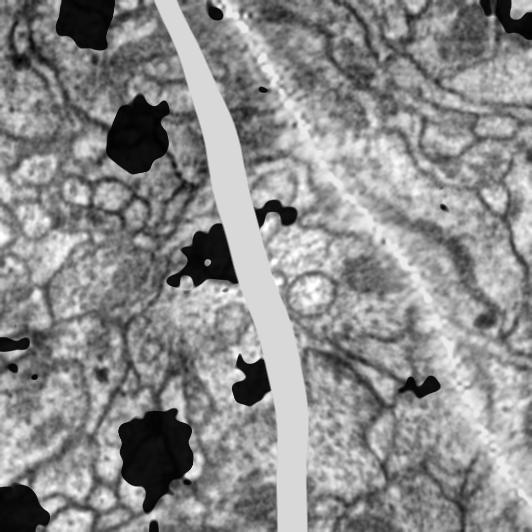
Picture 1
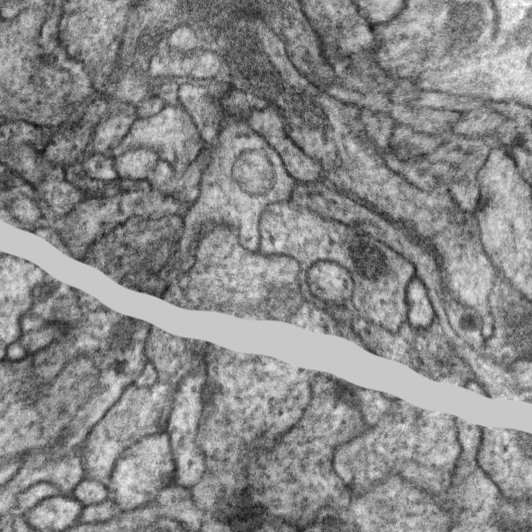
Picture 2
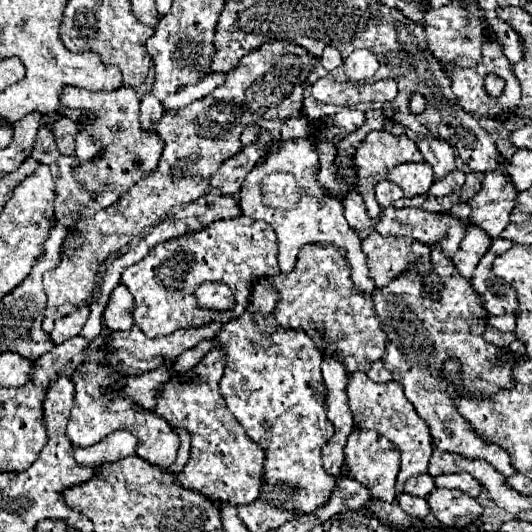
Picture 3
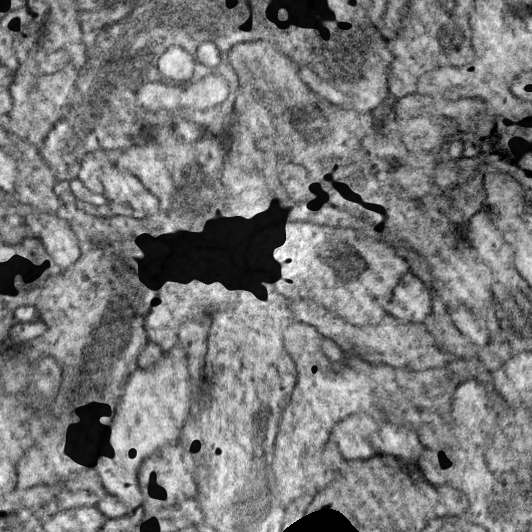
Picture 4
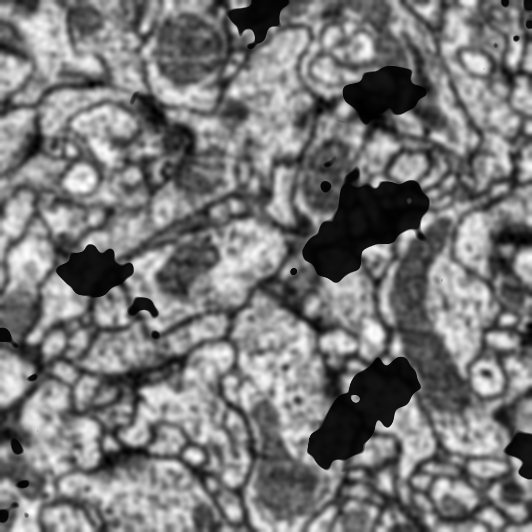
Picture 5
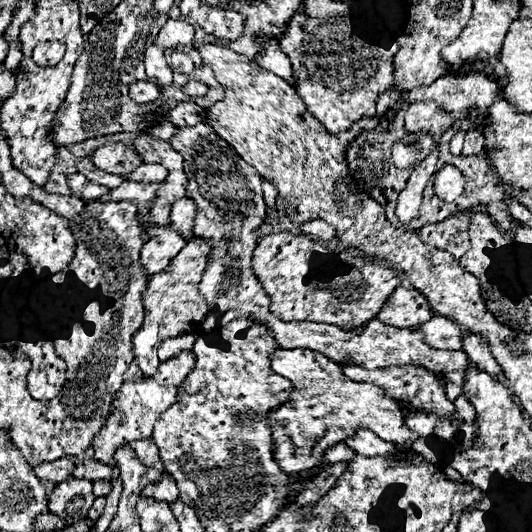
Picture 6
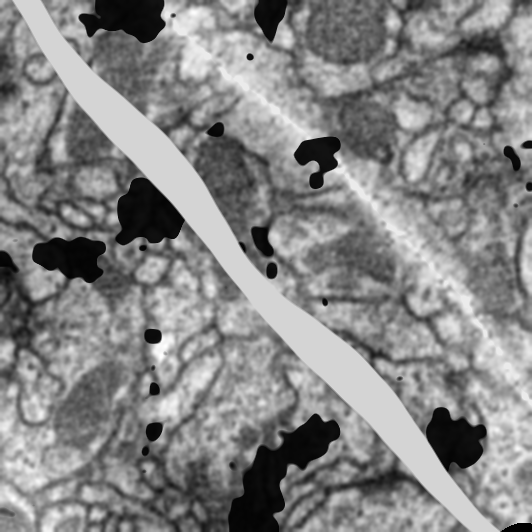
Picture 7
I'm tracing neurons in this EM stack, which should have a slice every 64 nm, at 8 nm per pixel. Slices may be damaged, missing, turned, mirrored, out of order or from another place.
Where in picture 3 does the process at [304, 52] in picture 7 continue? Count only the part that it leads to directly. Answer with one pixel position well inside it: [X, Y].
[183, 37]

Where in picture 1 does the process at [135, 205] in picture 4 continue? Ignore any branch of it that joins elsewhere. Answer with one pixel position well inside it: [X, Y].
[135, 215]

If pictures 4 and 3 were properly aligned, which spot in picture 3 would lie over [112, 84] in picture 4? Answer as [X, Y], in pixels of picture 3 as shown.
[421, 81]

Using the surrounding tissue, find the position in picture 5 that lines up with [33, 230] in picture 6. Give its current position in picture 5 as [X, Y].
[490, 231]

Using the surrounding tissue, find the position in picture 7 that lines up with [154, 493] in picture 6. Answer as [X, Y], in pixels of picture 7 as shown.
[162, 516]

